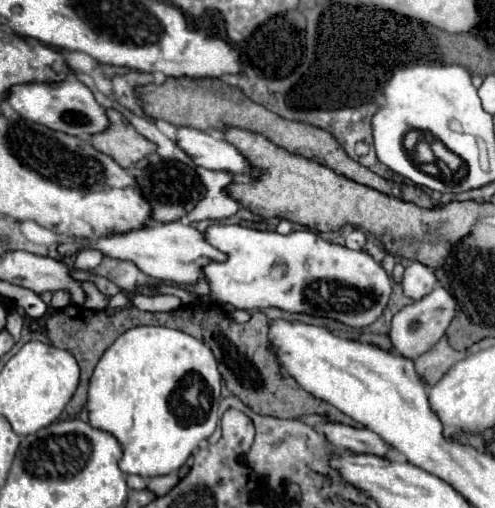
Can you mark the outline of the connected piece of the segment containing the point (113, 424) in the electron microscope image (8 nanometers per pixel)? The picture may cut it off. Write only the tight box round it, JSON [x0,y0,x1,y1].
[87,326,221,478]

